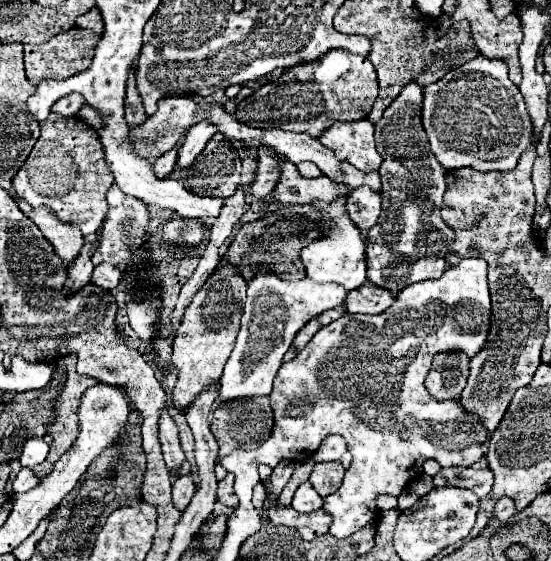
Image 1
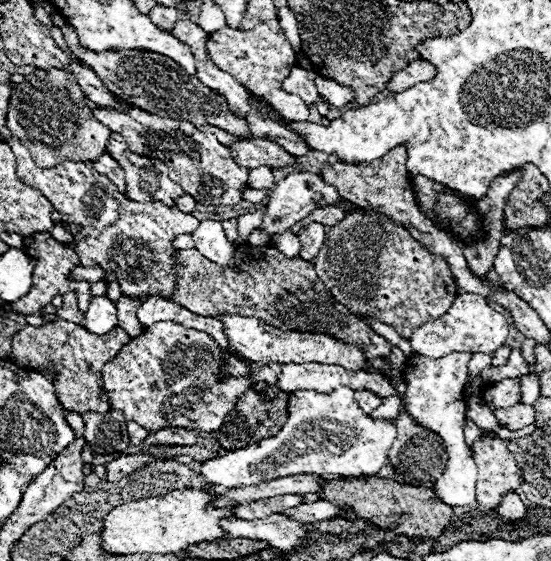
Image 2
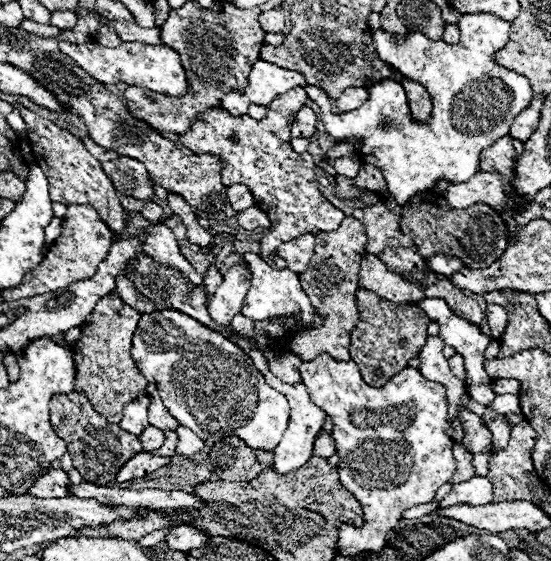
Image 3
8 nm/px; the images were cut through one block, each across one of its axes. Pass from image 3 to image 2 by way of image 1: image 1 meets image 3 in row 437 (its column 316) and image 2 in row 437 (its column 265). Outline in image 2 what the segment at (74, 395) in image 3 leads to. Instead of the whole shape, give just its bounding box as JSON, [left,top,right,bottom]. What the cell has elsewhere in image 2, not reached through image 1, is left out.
[82,410,130,454]

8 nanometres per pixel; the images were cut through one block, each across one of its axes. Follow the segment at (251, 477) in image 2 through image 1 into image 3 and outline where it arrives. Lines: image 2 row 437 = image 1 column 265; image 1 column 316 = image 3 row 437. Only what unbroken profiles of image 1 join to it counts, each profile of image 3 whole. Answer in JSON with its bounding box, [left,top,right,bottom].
[262,372,326,472]

